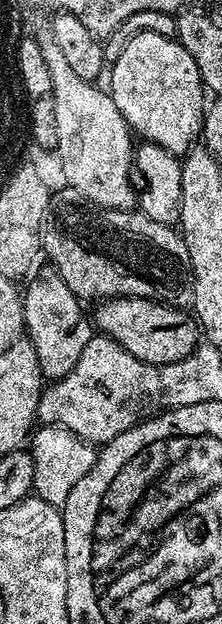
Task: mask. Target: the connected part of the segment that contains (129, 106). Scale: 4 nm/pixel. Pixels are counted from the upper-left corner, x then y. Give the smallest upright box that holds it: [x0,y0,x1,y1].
[110,33,206,155]

